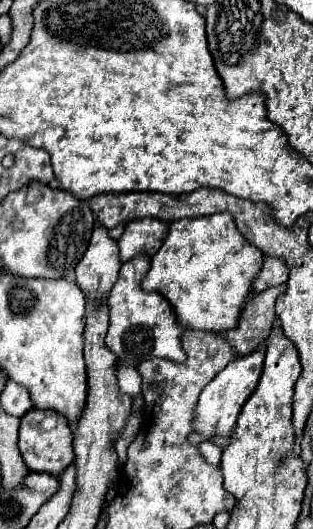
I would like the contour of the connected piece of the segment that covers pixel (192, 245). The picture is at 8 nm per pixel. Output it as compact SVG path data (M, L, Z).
M228 211L192 219L178 219L170 223L170 233L164 245L152 257L150 271L146 273L146 279L142 279L142 289L162 293L174 307L176 319L178 323L182 323L184 329L230 331L234 329L234 325L238 325L238 317L244 309L248 293L252 291L254 277L262 269L262 259L264 259L262 251L242 237Z

